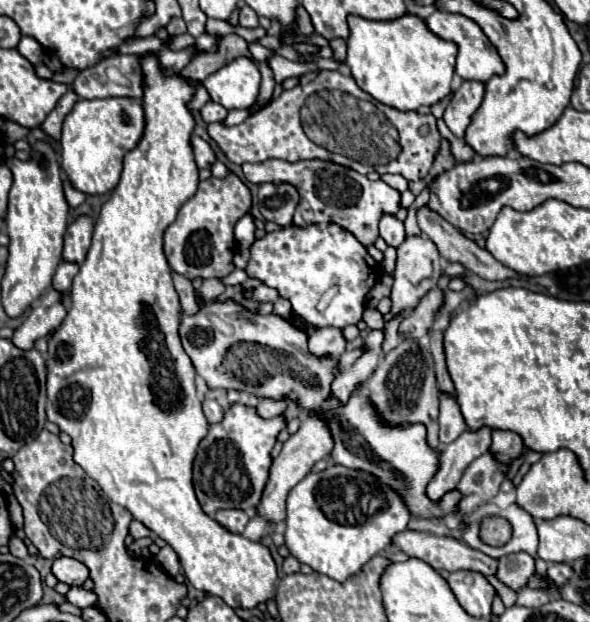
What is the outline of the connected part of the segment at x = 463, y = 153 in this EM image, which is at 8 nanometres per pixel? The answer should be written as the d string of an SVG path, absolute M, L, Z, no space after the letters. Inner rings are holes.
M437 119L437 129L441 133L443 139L449 141L451 145L451 155L457 159L457 161L475 161L479 159L479 153L475 153L475 149L471 149L471 145L467 145L463 139L457 139L445 125L443 119Z

